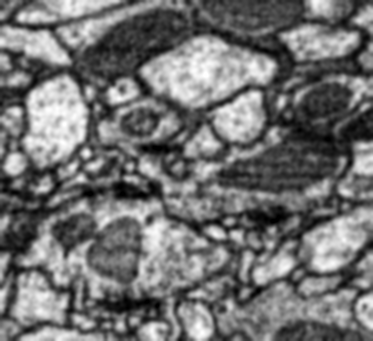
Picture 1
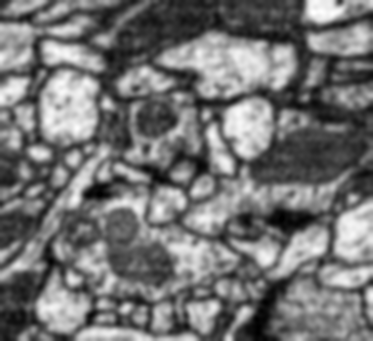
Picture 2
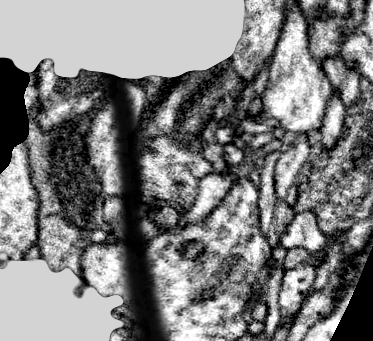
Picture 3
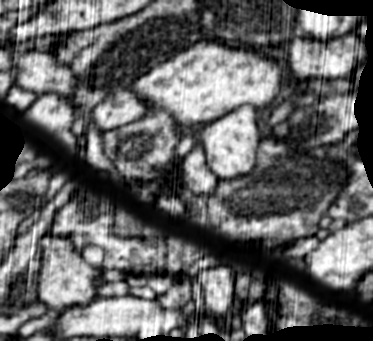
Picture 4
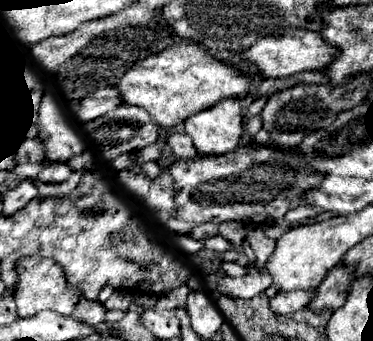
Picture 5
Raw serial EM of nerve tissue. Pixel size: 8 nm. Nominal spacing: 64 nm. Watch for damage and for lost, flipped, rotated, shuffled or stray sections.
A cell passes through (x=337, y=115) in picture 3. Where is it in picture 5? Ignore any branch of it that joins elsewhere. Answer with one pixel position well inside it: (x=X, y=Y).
(x=290, y=303)

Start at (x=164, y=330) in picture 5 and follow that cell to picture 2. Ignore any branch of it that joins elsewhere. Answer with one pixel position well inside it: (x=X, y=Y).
(x=163, y=321)

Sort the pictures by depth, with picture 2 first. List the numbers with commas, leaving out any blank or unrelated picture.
2, 4, 1, 5, 3

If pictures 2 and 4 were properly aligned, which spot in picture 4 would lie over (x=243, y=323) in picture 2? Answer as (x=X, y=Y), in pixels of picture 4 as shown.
(x=258, y=297)

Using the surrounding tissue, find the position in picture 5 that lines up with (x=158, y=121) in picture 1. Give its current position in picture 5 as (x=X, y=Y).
(x=148, y=128)

